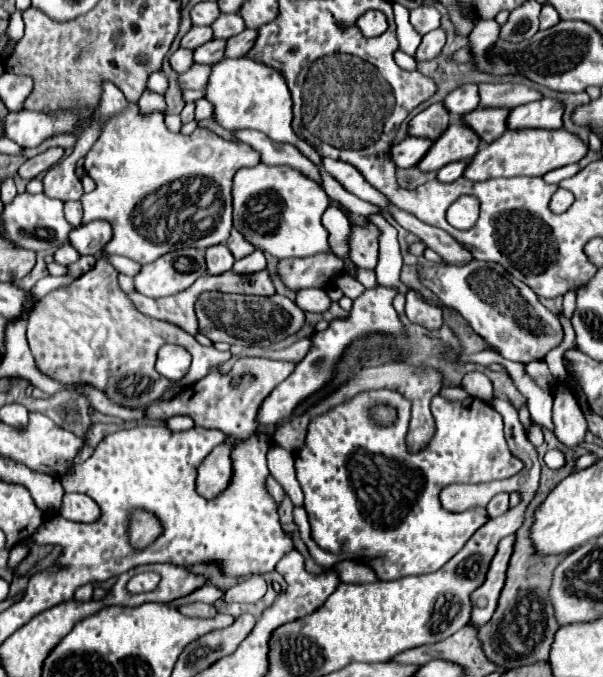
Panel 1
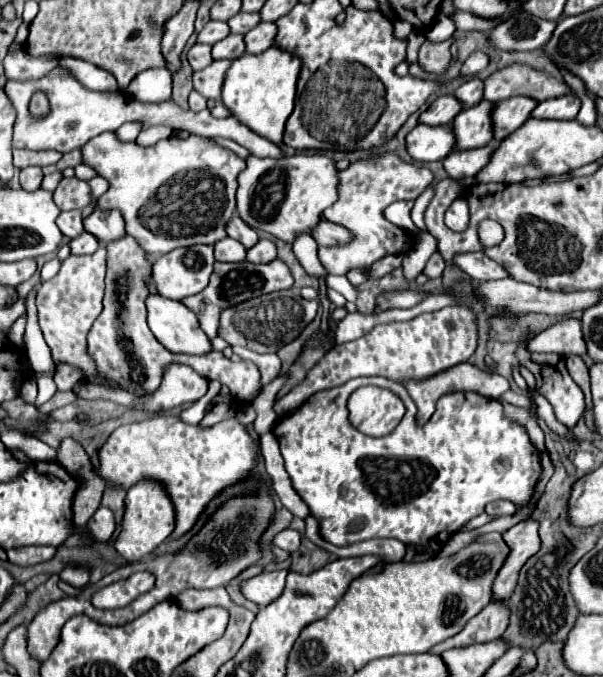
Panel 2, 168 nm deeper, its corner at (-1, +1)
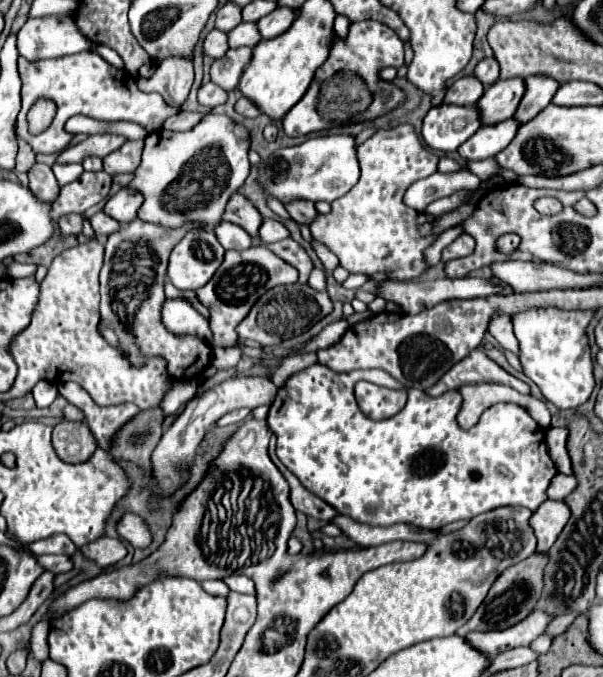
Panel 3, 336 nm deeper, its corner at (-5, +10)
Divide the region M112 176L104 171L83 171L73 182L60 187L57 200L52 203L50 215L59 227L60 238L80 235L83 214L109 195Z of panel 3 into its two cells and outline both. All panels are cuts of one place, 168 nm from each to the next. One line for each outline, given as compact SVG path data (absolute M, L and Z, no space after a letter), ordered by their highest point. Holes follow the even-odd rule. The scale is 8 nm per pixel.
M83 171L73 182L60 187L58 198L50 210L52 221L67 214L83 215L88 208L108 197L111 185L110 174L104 171Z
M67 214L55 221L55 225L59 227L60 238L65 236L80 235L83 230L84 217L80 214Z

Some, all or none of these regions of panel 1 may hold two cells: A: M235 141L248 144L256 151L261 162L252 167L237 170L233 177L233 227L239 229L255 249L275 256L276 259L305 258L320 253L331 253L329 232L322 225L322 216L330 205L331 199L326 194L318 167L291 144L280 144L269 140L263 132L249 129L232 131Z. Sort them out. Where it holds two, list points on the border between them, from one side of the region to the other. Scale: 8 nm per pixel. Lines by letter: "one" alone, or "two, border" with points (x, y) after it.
A: two, border (261, 162), (291, 166), (320, 183)

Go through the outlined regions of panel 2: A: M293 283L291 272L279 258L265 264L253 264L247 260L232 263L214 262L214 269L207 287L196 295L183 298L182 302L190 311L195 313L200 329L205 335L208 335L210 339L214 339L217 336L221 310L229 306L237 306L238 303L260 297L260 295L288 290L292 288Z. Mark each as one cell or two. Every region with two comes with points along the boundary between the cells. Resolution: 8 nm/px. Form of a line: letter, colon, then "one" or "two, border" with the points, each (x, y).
A: one

